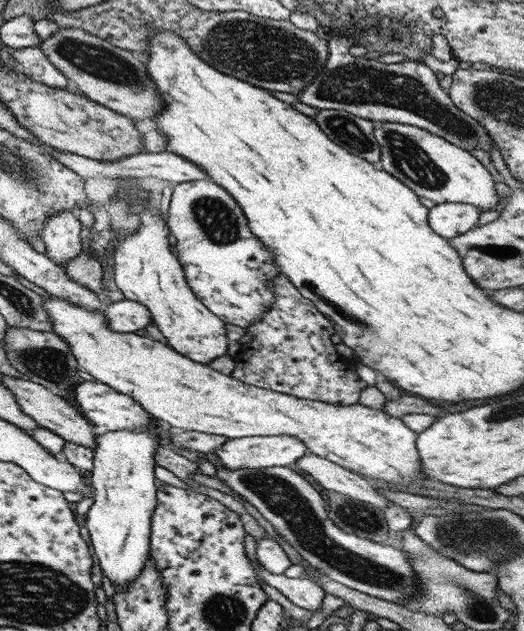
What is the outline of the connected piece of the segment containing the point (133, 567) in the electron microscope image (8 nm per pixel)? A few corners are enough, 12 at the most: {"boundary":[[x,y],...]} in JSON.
{"boundary":[[155,429],[96,436],[92,554],[115,590],[151,556]]}

